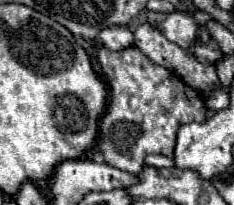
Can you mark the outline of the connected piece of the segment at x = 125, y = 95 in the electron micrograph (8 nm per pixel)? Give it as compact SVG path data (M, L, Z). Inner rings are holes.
M101 48L99 54L99 64L101 70L109 82L111 88L111 102L107 106L107 112L101 120L99 126L99 140L97 148L105 156L105 162L125 170L125 172L141 172L145 166L145 156L147 154L163 154L163 156L173 156L173 146L177 138L177 130L185 122L205 122L205 104L191 86L187 86L175 72L153 64L141 50L137 48L125 48L119 52Z

